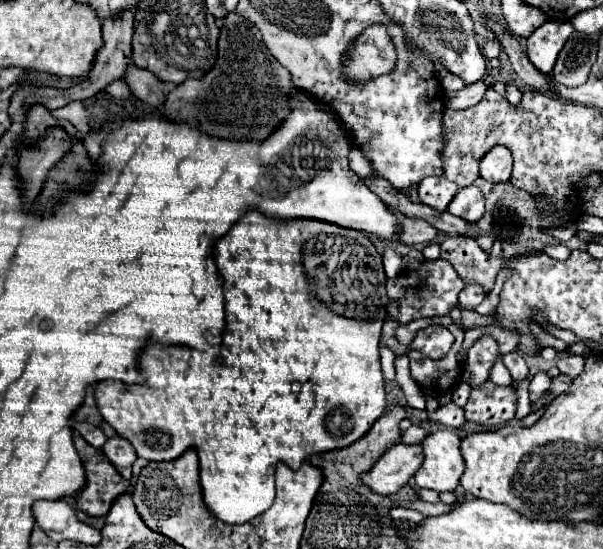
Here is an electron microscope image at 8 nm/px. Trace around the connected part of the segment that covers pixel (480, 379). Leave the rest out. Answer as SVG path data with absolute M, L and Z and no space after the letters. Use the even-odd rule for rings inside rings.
M488 335L480 337L468 351L466 369L468 369L470 377L468 377L466 383L470 387L482 385L488 379L496 357L498 357L498 343L492 337L488 337Z

